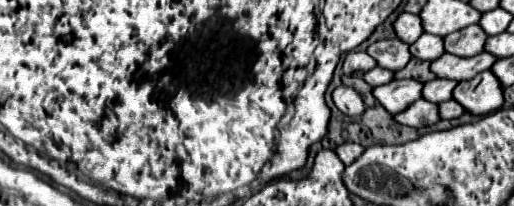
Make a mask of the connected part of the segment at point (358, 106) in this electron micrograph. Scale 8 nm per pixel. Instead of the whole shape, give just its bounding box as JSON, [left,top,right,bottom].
[333,86,365,116]

